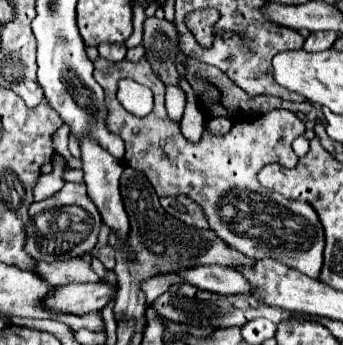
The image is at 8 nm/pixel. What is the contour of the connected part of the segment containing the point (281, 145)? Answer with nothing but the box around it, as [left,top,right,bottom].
[95,59,323,279]

